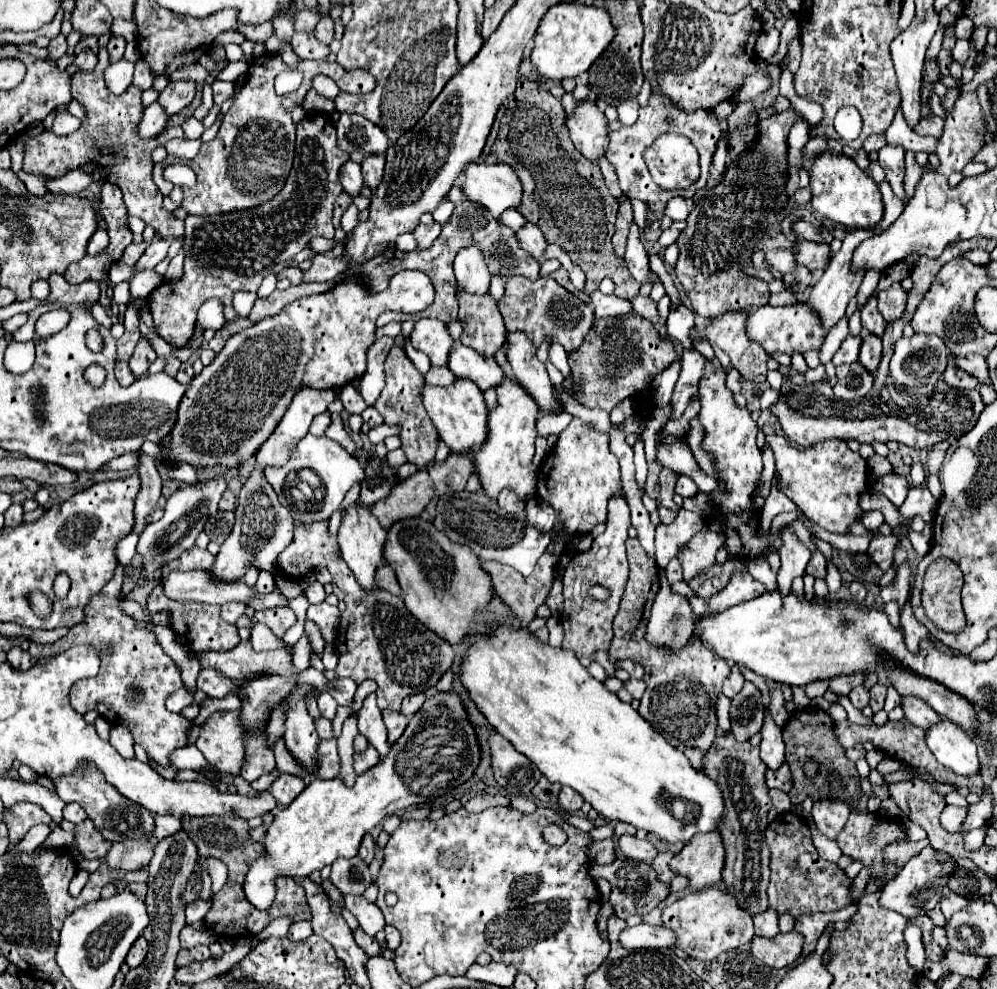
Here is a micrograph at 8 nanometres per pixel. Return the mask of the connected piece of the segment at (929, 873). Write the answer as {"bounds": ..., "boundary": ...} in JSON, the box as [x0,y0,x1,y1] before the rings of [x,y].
{"bounds":[879,847,955,917],"boundary":[[[925,847],[921,853],[911,857],[905,863],[905,867],[901,869],[901,873],[883,885],[879,905],[887,907],[891,911],[897,911],[903,917],[917,917],[917,915],[925,915],[927,911],[931,911],[939,903],[939,899],[943,897],[941,889],[947,887],[947,881],[955,869],[955,861],[937,863],[933,853],[935,851],[931,847]]]}

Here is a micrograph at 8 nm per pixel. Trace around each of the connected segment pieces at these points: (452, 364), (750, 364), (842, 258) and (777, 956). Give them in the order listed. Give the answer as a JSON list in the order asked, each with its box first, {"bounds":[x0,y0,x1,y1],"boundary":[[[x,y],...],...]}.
[{"bounds":[449,343,503,391],"boundary":[[[455,343],[449,353],[449,369],[455,377],[471,379],[481,391],[487,391],[501,383],[503,369],[493,357],[483,357],[471,347]]]},{"bounds":[707,311,767,387],"boundary":[[[729,311],[707,325],[707,339],[725,351],[731,359],[731,365],[741,373],[743,379],[753,381],[759,387],[765,387],[767,373],[767,353],[763,347],[747,339],[745,331],[745,311]]]},{"bounds":[807,231,875,331],"boundary":[[[849,231],[847,237],[843,239],[843,247],[831,257],[831,263],[829,263],[829,267],[825,269],[823,277],[821,277],[819,283],[811,289],[811,295],[809,295],[807,305],[813,307],[813,309],[819,313],[825,331],[829,331],[829,329],[845,315],[845,309],[847,309],[851,297],[857,295],[857,289],[859,289],[859,285],[861,285],[861,279],[863,279],[863,273],[865,273],[865,271],[851,271],[851,255],[853,255],[855,247],[857,247],[863,239],[869,239],[873,233],[875,233],[875,231]]]},{"bounds":[751,929,803,969],"boundary":[[[795,929],[789,933],[779,933],[775,939],[753,937],[751,941],[753,957],[775,969],[793,965],[799,959],[801,949],[803,949],[803,935],[799,935]]]}]

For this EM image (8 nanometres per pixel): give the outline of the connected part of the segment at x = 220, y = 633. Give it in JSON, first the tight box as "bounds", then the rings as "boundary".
{"bounds":[147,585,239,653],"boundary":[[[161,585],[155,587],[155,591],[151,593],[147,607],[151,613],[159,613],[159,611],[169,611],[171,615],[171,625],[173,631],[179,633],[181,637],[191,641],[191,651],[195,653],[205,653],[205,651],[229,651],[239,643],[239,635],[237,635],[237,627],[225,623],[219,615],[219,605],[190,602],[179,603],[177,600],[167,599]]]}

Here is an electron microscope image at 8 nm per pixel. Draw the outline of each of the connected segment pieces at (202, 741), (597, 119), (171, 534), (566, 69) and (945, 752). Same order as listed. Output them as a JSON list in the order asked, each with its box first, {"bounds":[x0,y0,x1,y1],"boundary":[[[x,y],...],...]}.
[{"bounds":[195,711,245,775],"boundary":[[[217,711],[205,719],[195,747],[219,773],[239,775],[245,761],[241,711]]]},{"bounds":[567,101,609,161],"boundary":[[[579,101],[575,111],[567,115],[567,129],[575,149],[583,157],[597,161],[601,155],[605,155],[609,145],[609,127],[607,117],[599,111],[595,101]]]},{"bounds":[137,477,227,573],"boundary":[[[211,477],[211,479],[201,481],[201,485],[187,485],[179,491],[175,491],[167,499],[163,519],[157,523],[151,523],[141,533],[141,539],[137,545],[137,553],[143,557],[143,567],[147,573],[153,573],[155,569],[163,567],[167,561],[177,559],[185,549],[189,549],[195,543],[195,539],[197,539],[199,531],[203,529],[205,521],[209,519],[211,511],[217,511],[217,503],[219,503],[221,495],[225,493],[225,489],[227,489],[227,481],[223,477]]]},{"bounds":[531,1,617,81],"boundary":[[[579,1],[559,3],[551,7],[547,15],[541,19],[531,51],[533,67],[543,77],[557,81],[561,77],[577,77],[595,63],[595,59],[609,47],[615,35],[617,31],[605,9],[597,9],[593,5],[585,5]]]},{"bounds":[925,719,979,775],"boundary":[[[941,719],[939,723],[935,723],[935,727],[927,729],[925,743],[935,755],[935,759],[947,769],[959,775],[979,773],[979,757],[975,741],[957,723]]]}]

